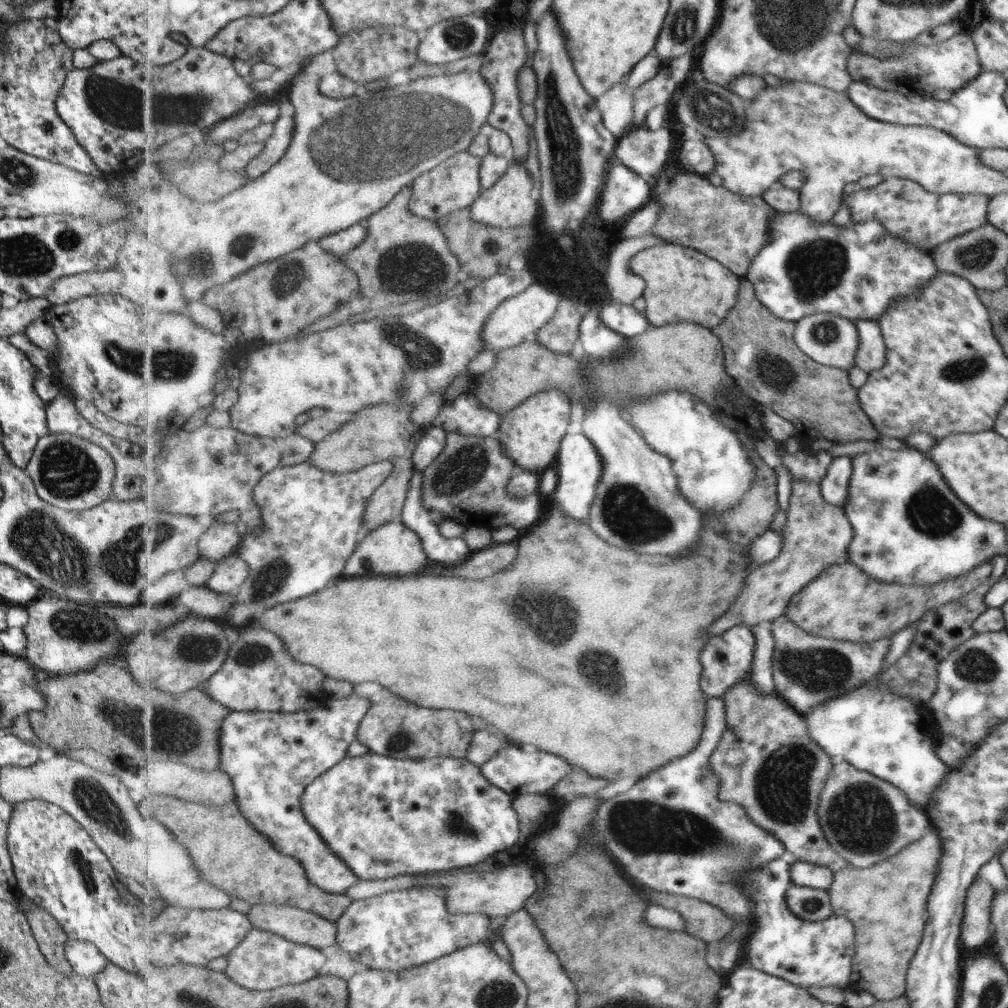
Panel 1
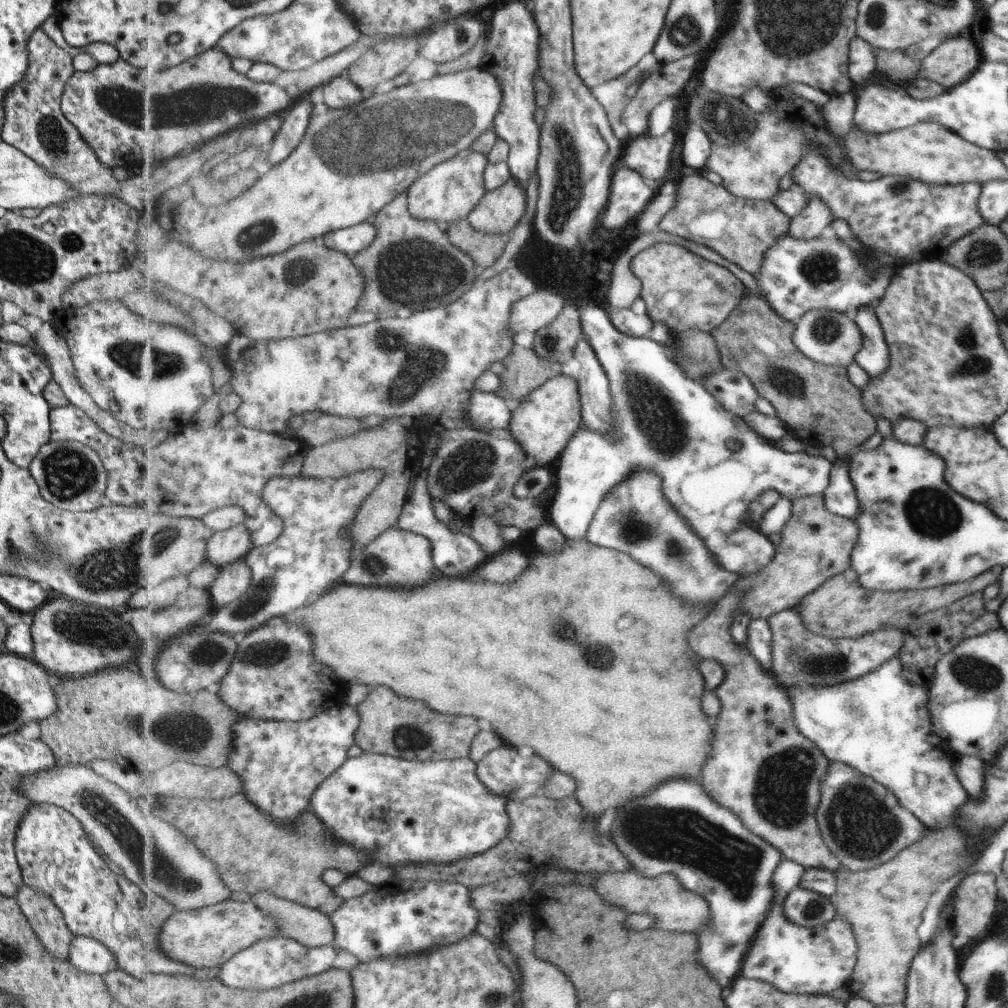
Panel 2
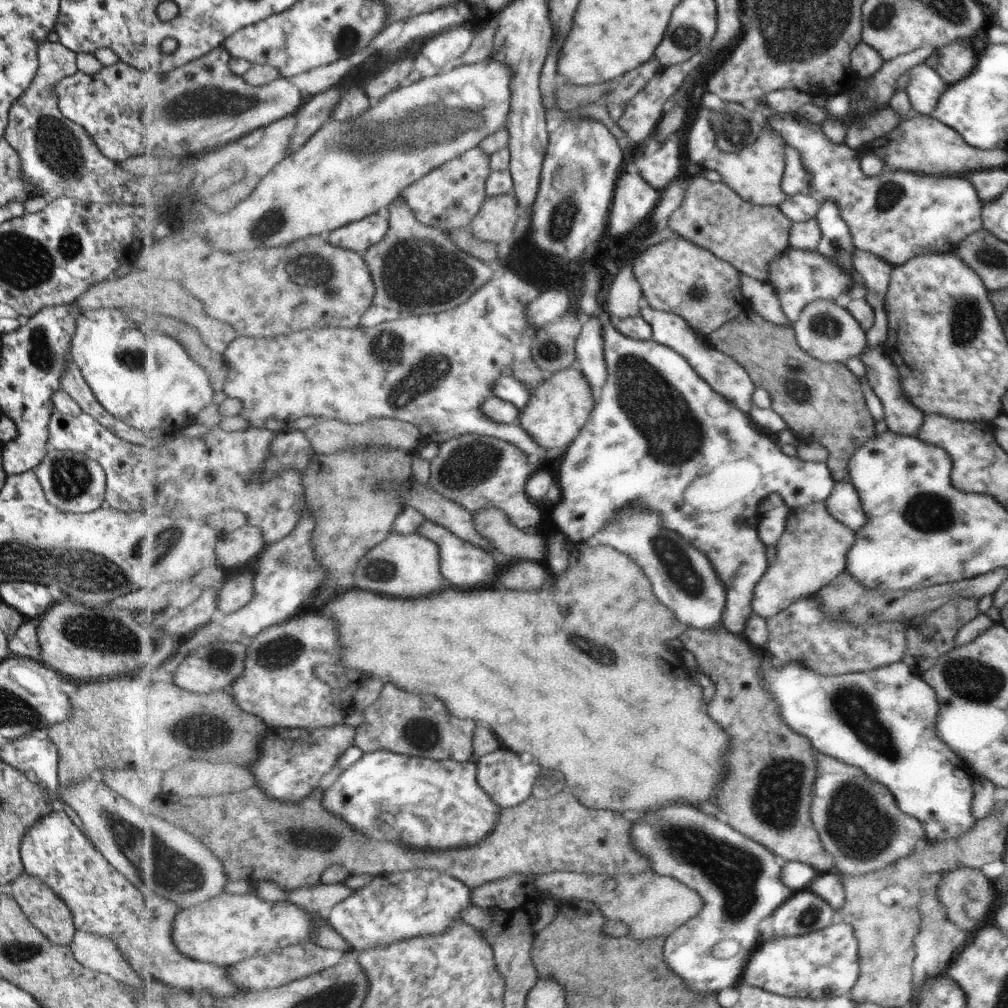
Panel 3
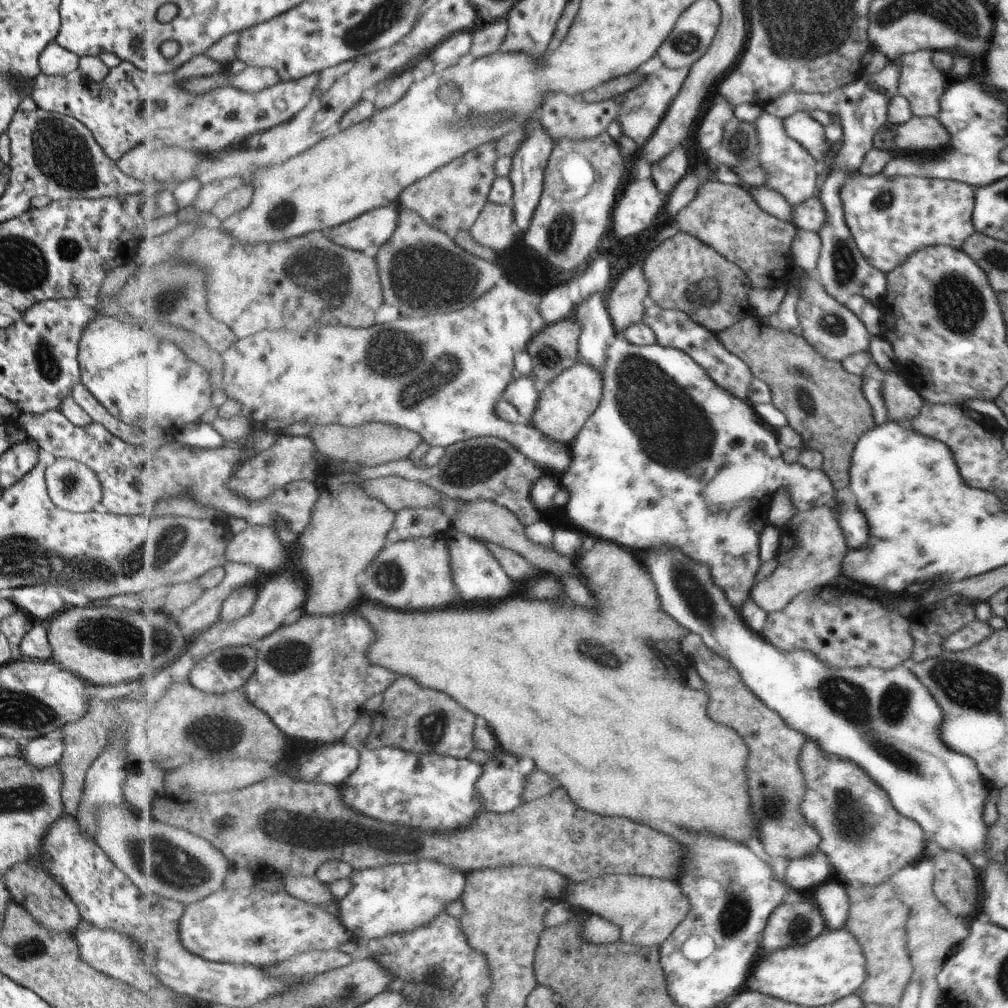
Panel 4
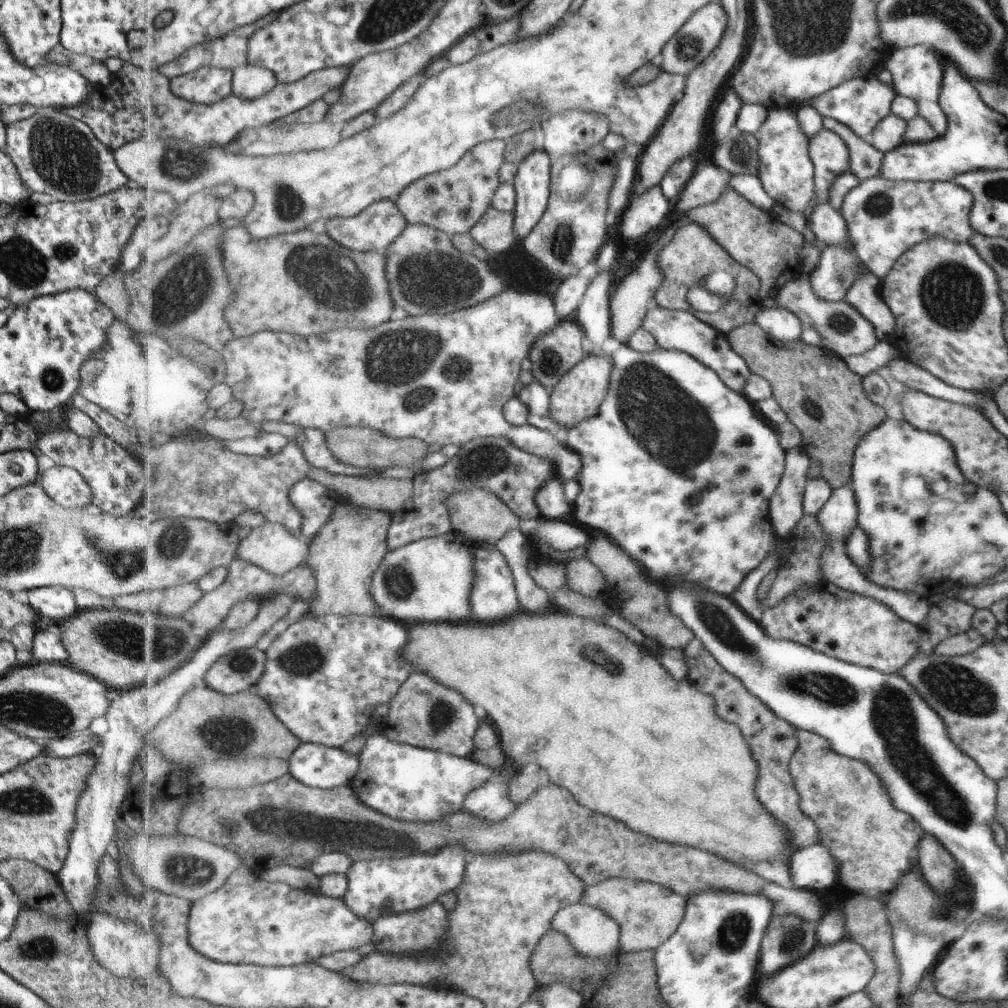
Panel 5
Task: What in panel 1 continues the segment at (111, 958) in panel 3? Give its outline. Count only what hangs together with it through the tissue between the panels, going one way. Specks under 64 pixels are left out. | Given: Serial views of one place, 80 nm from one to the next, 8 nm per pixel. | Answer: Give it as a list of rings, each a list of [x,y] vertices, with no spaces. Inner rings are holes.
[[[66,940],[64,942],[64,957],[69,970],[75,975],[92,977],[108,962],[93,943],[87,941]]]

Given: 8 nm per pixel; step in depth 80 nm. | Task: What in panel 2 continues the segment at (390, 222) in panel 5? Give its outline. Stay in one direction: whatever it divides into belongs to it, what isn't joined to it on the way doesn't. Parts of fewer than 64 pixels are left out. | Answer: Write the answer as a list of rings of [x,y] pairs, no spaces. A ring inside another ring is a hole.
[[[371,220],[335,231],[331,235],[325,235],[323,239],[324,243],[330,249],[342,252],[351,257],[364,248],[371,246],[371,243],[377,236],[378,229],[375,226],[374,220]]]

